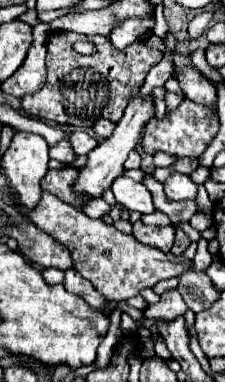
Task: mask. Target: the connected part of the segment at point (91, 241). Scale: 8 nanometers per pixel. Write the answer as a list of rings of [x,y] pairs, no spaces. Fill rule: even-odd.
[[[43,192],[37,208],[33,212],[29,210],[27,218],[31,218],[43,232],[61,242],[71,252],[75,270],[113,302],[137,296],[143,288],[153,288],[159,280],[177,278],[185,270],[195,270],[193,260],[185,256],[173,256],[171,252],[165,254],[153,246],[145,246],[131,234],[123,234],[103,220],[85,216],[81,210],[57,200],[49,192]]]

